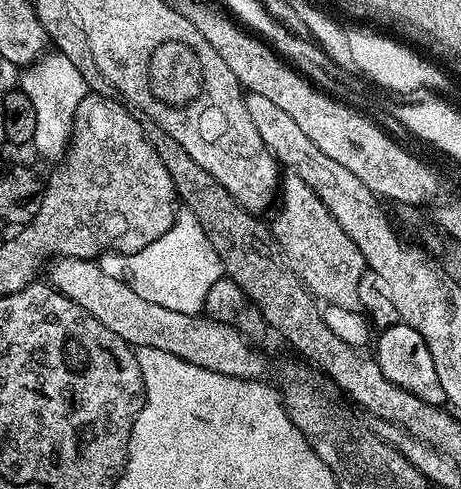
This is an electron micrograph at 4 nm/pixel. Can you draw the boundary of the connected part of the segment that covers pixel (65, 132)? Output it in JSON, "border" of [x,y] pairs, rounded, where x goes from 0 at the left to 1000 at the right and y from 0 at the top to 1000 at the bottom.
{"border":[[[137,104],[113,106],[59,133],[43,155],[41,186],[65,200],[82,258],[74,258],[69,294],[104,327],[128,329],[148,309],[148,288],[156,282],[156,252],[169,225],[169,209],[195,192],[195,166],[169,147],[167,137]]]}

